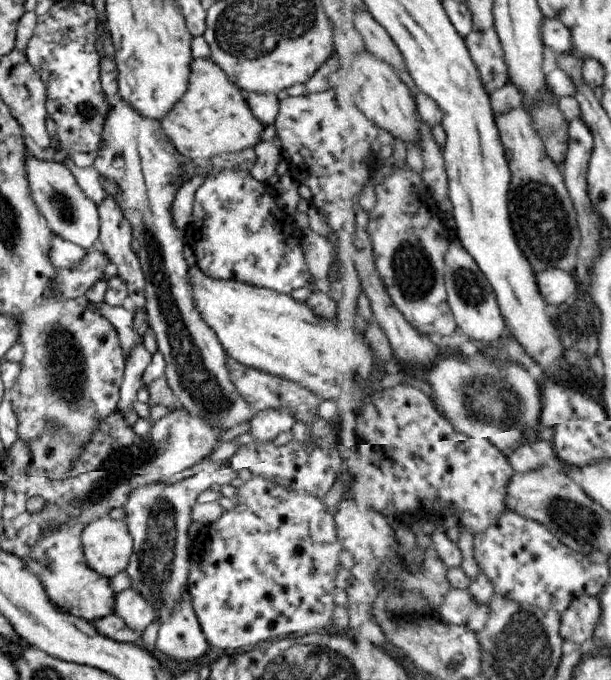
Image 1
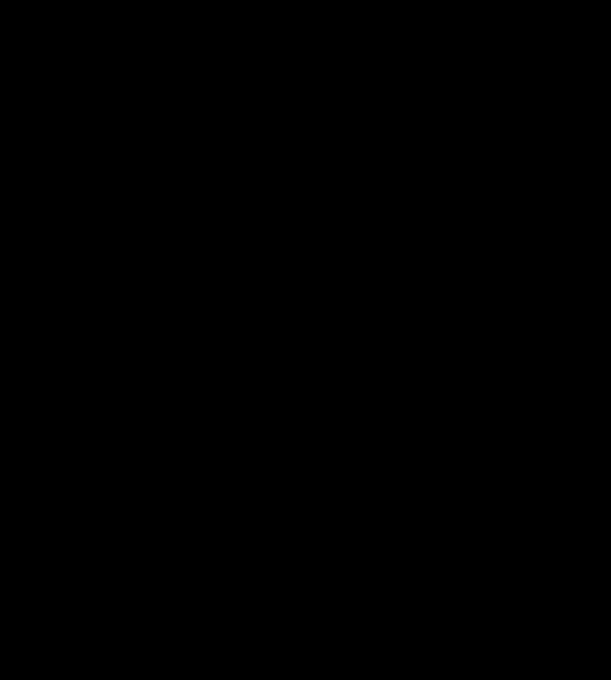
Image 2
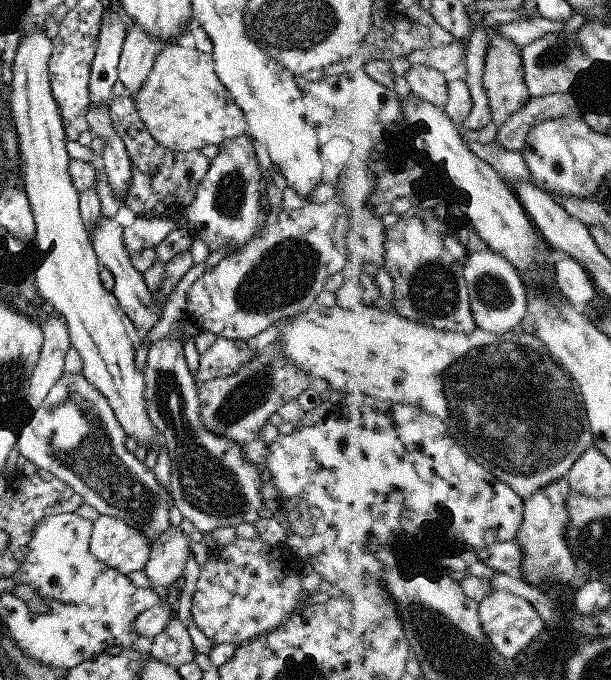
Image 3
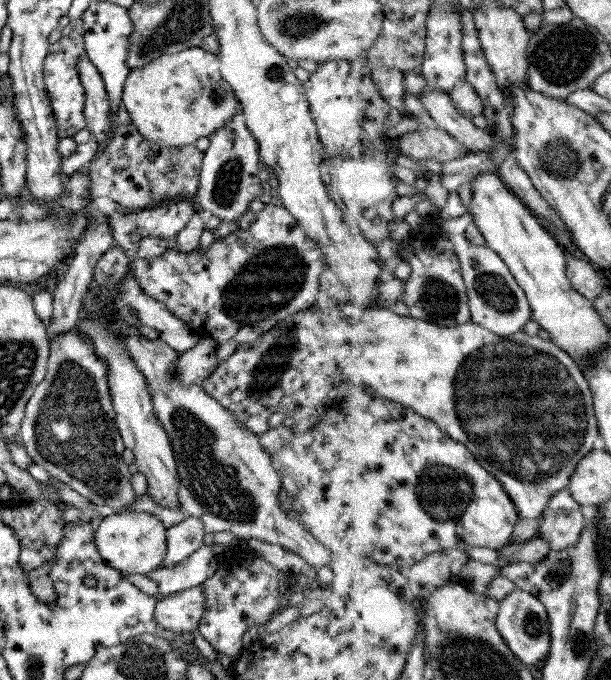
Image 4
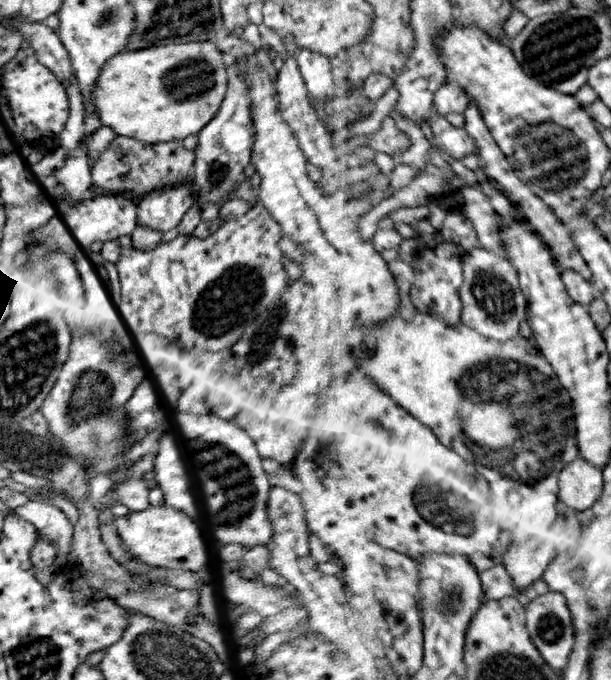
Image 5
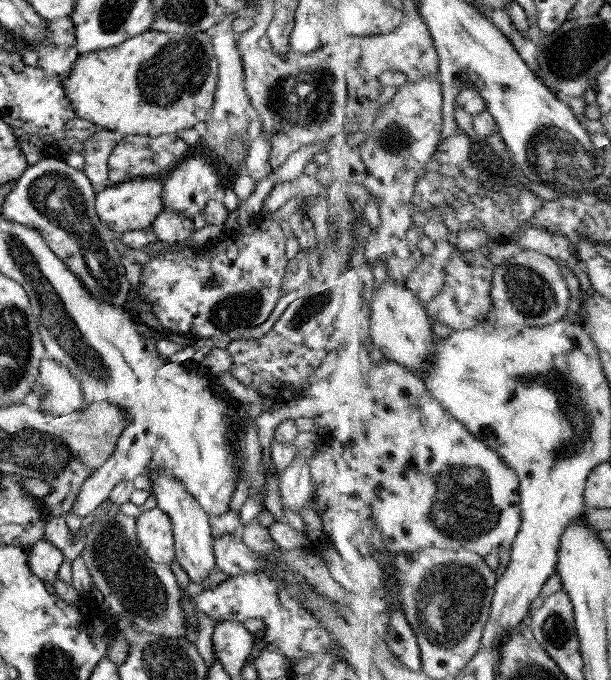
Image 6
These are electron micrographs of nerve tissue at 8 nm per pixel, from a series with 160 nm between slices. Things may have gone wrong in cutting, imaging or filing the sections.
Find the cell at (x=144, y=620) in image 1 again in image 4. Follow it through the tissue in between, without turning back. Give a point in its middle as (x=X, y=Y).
(x=183, y=540)

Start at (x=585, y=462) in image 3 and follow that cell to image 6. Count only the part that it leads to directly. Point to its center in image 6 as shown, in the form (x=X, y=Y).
(x=605, y=490)

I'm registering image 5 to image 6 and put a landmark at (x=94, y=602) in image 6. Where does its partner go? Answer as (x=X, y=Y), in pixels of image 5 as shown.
(x=86, y=593)

